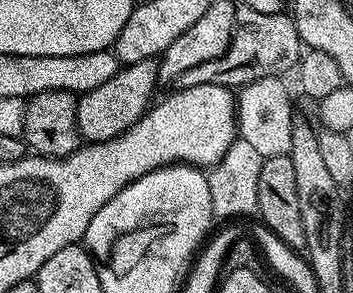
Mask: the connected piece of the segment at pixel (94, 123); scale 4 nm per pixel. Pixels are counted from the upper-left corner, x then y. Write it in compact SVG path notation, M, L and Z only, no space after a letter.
M157 59L133 62L122 66L114 77L99 85L98 89L88 91L87 94L80 96L77 102L76 121L79 125L82 140L91 143L105 143L107 140L121 135L134 121L141 119L152 104L153 98L151 99L151 97L155 89L158 90L159 84L157 79Z

